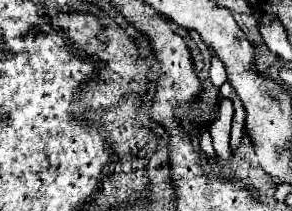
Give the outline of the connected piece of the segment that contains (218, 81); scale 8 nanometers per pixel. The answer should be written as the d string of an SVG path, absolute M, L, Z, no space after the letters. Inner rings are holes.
M215 56L215 58L211 60L211 82L219 88L225 80L227 80L227 76L225 76L225 66L223 66L223 62Z

